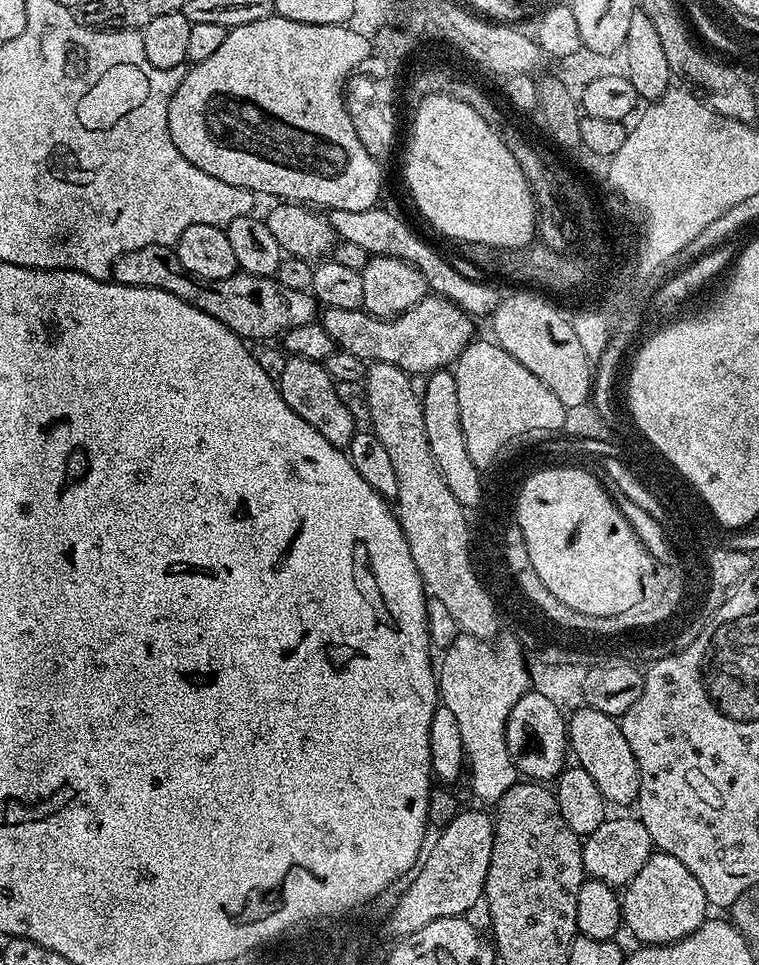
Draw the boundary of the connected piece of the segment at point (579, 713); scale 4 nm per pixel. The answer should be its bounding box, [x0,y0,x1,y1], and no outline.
[568,706,640,806]

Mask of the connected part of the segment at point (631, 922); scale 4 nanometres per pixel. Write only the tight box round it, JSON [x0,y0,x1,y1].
[622,850,710,945]

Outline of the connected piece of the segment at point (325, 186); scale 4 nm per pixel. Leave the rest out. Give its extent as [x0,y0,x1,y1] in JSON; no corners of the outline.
[168,14,382,210]

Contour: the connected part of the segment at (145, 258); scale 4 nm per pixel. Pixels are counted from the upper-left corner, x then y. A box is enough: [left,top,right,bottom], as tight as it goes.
[111,244,318,342]

